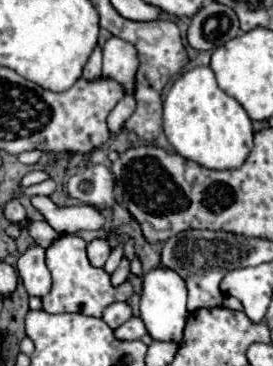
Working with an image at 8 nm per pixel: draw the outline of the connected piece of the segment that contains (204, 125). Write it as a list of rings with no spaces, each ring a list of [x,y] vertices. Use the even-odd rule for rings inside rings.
[[[207,66],[181,74],[171,86],[163,106],[163,132],[179,156],[211,170],[239,168],[253,146],[251,118],[235,98],[217,86],[213,70]]]

